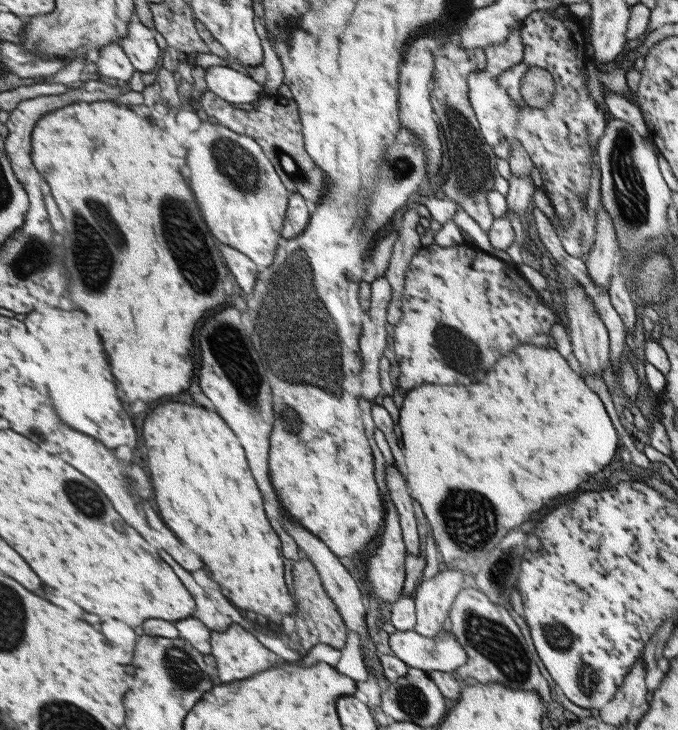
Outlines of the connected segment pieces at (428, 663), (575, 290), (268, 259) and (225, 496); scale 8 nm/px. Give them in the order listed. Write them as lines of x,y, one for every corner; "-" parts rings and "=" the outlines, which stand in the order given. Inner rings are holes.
414,629
406,632
397,630
390,634
389,645
396,658
426,673
451,673
467,664
466,649
453,633
445,630
440,630
434,638
422,636
=
581,285
569,286
569,289
566,289
564,304
566,304
568,316
569,329
567,330
567,334
572,342
573,354
580,363
583,375
590,376
591,374
597,374
598,376
602,376
602,370
608,368
608,363
611,362
610,339
605,324
595,311
595,305
591,302
587,292
=
204,121
202,128
200,128
198,132
194,132
194,138
192,138
192,148
190,148
190,168
192,168
192,172
194,172
194,174
192,174
192,188
194,188
196,196
198,196
200,208
202,208
202,212
204,212
204,216
206,216
206,220
208,220
210,228
214,230
214,234
216,234
216,236
218,236
224,244
239,250
242,254
252,259
256,263
259,271
271,266
271,264
275,262
277,256
277,247
280,247
278,242
280,242
280,238
283,237
281,232
286,216
288,197
291,195
291,192
286,191
286,187
284,187
284,184
280,181
280,177
278,177
274,166
270,163
270,160
266,157
266,155
264,155
260,145
258,145
255,139
251,136
238,134
221,123
216,125
211,124
208,121
=
174,402
174,404
166,404
162,408
158,408
146,422
146,444
148,444
148,454
150,454
150,470
152,470
152,476
154,476
154,484
156,484
156,490
158,490
158,502
160,502
160,512
164,516
164,520
170,524
170,528
180,536
180,540
184,544
188,544
192,550
196,550
204,562
208,564
208,568
212,570
212,578
216,582
220,582
224,586
224,594
228,598
232,598
230,602
238,608
242,608
246,611
252,610
257,614
262,614
270,620
271,623
280,624
284,614
293,614
292,610
296,608
286,584
284,584
284,556
282,556
282,544
276,536
276,532
272,530
272,526
268,524
268,518
264,514
264,506
262,506
262,494
258,490
258,484
250,472
250,466
248,466
248,460
246,460
246,452
240,444
240,440
236,438
236,434
230,430
228,422
218,414
218,412
212,412
208,408
200,408
200,406
192,406
192,404
184,404
184,402

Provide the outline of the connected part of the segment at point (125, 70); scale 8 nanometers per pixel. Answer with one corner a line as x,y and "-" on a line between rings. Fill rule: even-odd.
120,43
109,44
95,58
95,63
100,66
99,72
104,76
115,78
121,84
130,82
137,70
122,47

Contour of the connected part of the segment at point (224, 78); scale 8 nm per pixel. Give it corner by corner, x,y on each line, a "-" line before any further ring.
233,64
208,69
210,89
228,100
229,104
250,104
260,99
263,88
246,72

